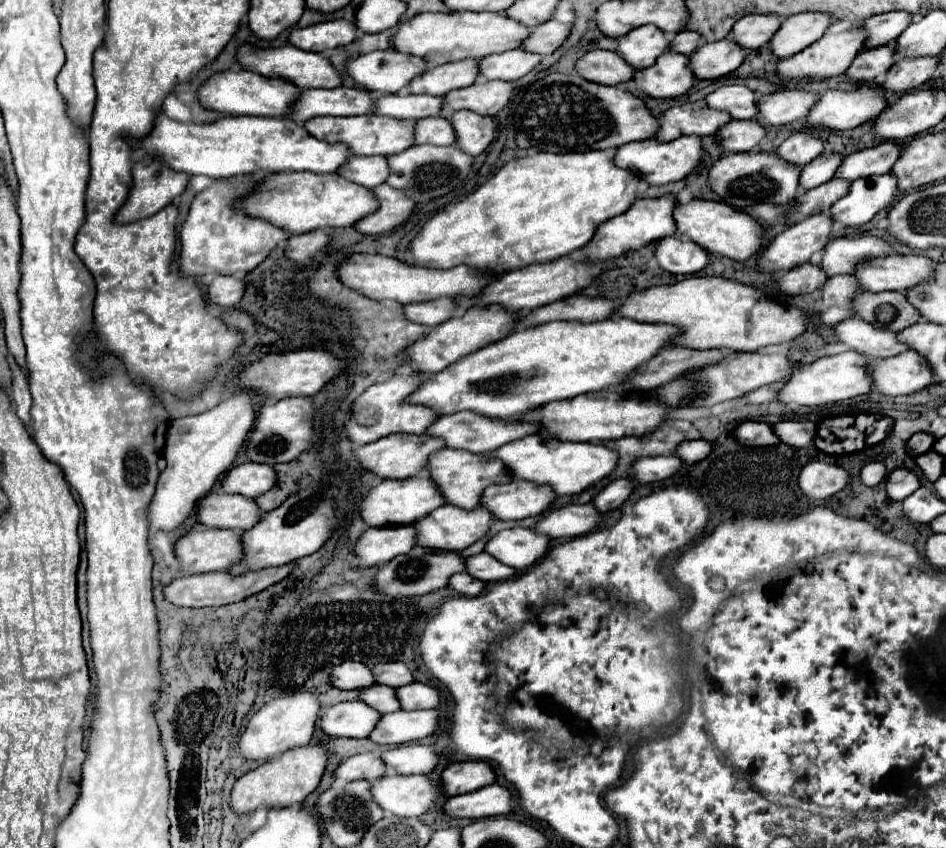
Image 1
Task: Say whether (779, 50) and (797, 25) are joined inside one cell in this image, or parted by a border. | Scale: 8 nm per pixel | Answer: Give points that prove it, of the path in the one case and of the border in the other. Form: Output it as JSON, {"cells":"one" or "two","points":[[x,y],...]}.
{"cells":"one","points":[[790,38]]}

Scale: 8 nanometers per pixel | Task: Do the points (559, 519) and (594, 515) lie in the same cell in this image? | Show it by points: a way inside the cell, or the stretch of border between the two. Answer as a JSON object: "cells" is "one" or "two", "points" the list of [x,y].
{"cells":"one","points":[[580,523]]}

